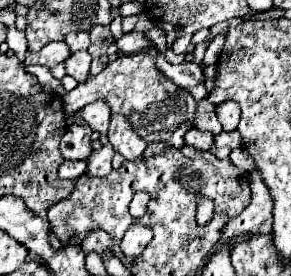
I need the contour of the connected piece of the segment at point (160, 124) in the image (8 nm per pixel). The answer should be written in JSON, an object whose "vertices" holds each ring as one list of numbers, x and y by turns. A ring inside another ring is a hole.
{"vertices":[[155,48,141,50,135,56,119,56,103,72,91,76,85,84,79,84,75,90,63,96,65,112,73,114,95,100,105,100,111,108,111,114,125,114,147,144,165,142,173,148,183,148,183,136,189,128,193,128,191,120,197,102,187,90,173,84,167,76,163,76,163,72,159,72,159,68,155,68,155,56]]}

